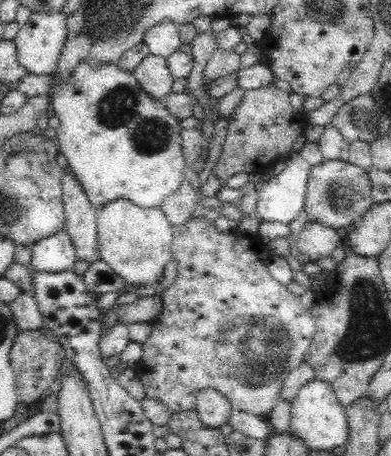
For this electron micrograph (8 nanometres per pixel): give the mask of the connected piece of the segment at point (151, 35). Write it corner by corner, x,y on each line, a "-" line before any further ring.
169,19
160,20
148,28
143,41
149,47
151,54
163,58
179,51
179,46
183,44
179,27

